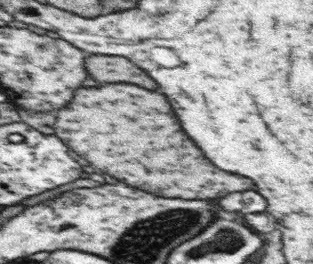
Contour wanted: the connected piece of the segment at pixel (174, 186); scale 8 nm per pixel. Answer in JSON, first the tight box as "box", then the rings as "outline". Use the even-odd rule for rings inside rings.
{"box":[55,84,254,200],"outline":[[[106,84],[106,86],[100,86],[100,88],[78,88],[76,90],[76,96],[72,98],[72,102],[66,108],[55,112],[55,114],[58,114],[58,120],[55,122],[55,135],[58,138],[62,138],[68,144],[68,148],[72,148],[80,156],[84,156],[96,170],[100,170],[104,174],[110,174],[110,176],[126,182],[128,186],[136,186],[136,188],[140,188],[144,192],[152,192],[152,194],[158,194],[158,196],[164,196],[164,198],[184,198],[184,200],[208,200],[208,198],[222,198],[222,196],[226,196],[230,192],[254,190],[252,180],[248,180],[244,176],[232,176],[228,172],[222,172],[218,168],[212,168],[212,162],[208,158],[204,158],[204,154],[196,148],[196,144],[192,144],[192,140],[182,132],[180,122],[178,122],[174,110],[170,108],[170,104],[166,102],[166,98],[162,94],[144,90],[144,88],[136,86],[136,84]]]}

